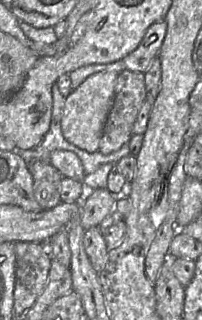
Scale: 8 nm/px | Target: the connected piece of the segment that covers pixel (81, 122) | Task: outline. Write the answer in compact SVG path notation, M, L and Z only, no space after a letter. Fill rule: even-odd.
M108 71L96 72L88 76L65 98L61 131L69 143L90 153L98 152L103 129L114 100L117 75Z

